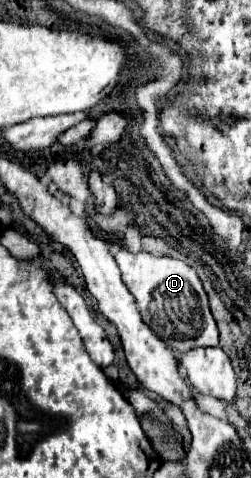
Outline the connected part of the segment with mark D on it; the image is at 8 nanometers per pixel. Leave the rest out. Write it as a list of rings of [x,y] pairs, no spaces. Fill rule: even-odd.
[[[120,247],[116,253],[116,263],[122,271],[122,281],[128,291],[134,295],[142,321],[152,329],[152,333],[164,341],[172,351],[186,353],[198,347],[216,347],[218,327],[210,313],[208,295],[202,287],[196,271],[184,261],[152,255],[146,251],[132,253],[126,247]]]

